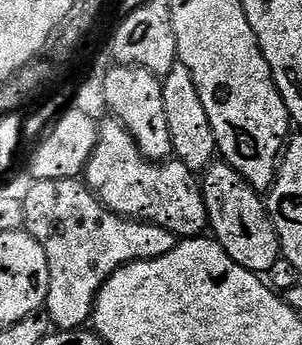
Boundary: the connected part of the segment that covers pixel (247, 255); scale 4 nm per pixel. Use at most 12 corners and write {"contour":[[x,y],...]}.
{"contour":[[223,161],[202,175],[211,234],[259,275],[282,258],[261,192]]}

